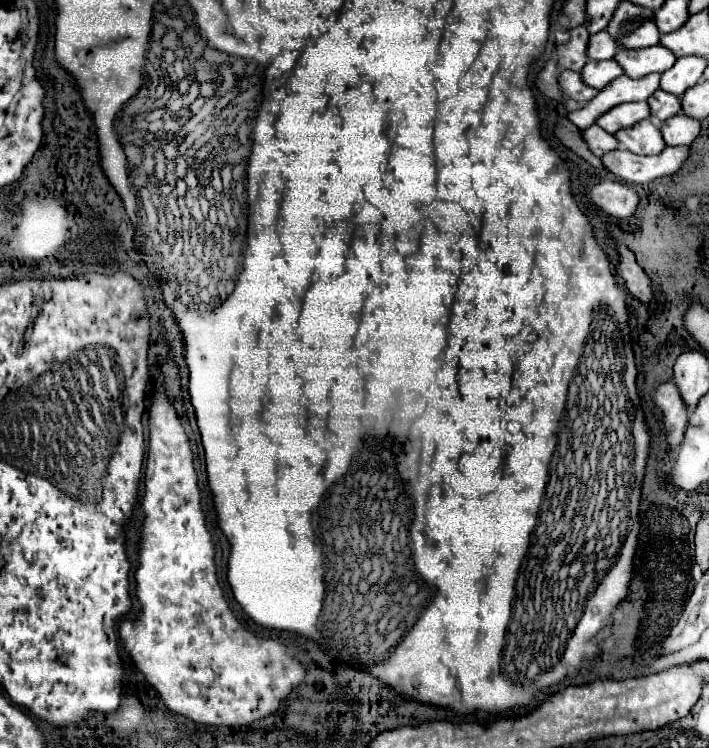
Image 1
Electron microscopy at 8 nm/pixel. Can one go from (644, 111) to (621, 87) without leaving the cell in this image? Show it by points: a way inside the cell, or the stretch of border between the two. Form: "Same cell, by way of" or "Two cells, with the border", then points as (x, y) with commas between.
Two cells, with the border (596, 124), (600, 116), (607, 114), (612, 108), (620, 104), (648, 101)

